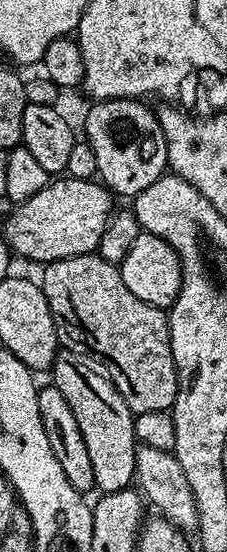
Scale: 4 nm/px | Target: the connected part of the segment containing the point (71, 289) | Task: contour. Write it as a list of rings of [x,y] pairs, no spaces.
[[[96,253],[80,254],[48,263],[39,277],[41,291],[53,313],[57,341],[70,354],[88,355],[107,375],[110,382],[123,396],[134,415],[143,412],[168,411],[177,395],[177,369],[171,356],[169,320],[166,311],[139,300],[123,284],[121,271],[114,263]]]

